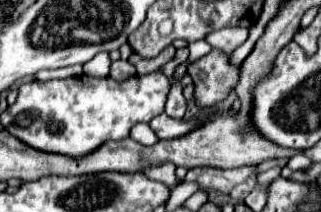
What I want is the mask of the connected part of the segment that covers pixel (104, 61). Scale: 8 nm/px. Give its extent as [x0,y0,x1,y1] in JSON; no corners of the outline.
[84,52,110,76]

